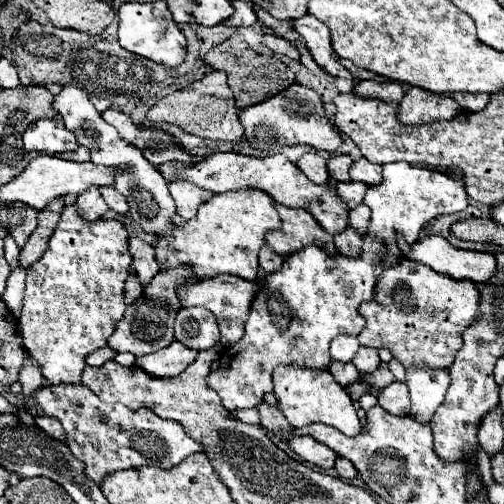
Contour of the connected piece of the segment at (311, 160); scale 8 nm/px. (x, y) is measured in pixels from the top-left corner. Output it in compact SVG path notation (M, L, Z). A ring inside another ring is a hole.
M315 152L311 154L303 154L297 162L297 166L303 170L303 174L315 182L315 184L327 184L329 182L329 172L327 172L327 162L317 156Z

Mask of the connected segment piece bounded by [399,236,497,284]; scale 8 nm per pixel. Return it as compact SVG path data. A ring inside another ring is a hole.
M399 236L399 246L407 254L407 258L427 264L433 270L457 280L467 278L483 284L491 276L495 276L497 260L493 254L459 250L451 246L443 236L427 236L413 246L407 246L407 242Z

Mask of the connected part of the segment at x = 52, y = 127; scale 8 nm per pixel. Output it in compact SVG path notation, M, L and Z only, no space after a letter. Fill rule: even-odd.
M59 118L53 120L37 120L23 134L23 144L29 152L45 152L45 154L61 154L73 152L79 148L75 134L65 128Z

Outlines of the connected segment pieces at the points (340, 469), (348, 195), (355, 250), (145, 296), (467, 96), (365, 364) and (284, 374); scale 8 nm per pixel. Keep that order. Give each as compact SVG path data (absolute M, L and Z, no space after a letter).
M337 458L337 462L335 462L335 470L337 470L337 474L341 476L341 478L357 478L357 470L353 468L353 464L347 460L347 458Z
M347 182L347 184L337 184L337 194L339 198L347 204L349 210L357 208L363 202L363 194L365 194L367 186L363 182Z
M345 228L343 232L333 236L333 242L343 256L357 256L361 252L361 234L355 232L355 228Z
M179 266L179 268L161 270L159 274L155 274L151 284L145 286L141 298L135 300L135 304L127 306L123 320L119 320L107 344L117 352L131 352L135 356L145 356L169 346L173 342L173 320L181 308L175 288L187 280L187 272L191 272L191 268Z
M459 92L453 96L463 110L467 112L481 112L485 110L485 106L489 104L489 96L487 94L471 94L471 92Z
M361 346L359 352L357 352L357 356L353 358L353 364L357 366L357 370L359 370L361 374L367 374L367 372L375 372L375 370L379 368L381 360L379 360L379 354L377 354L375 348L365 348L365 346Z
M277 366L273 372L275 396L279 400L281 412L295 426L303 428L313 422L321 422L337 428L345 436L357 436L363 430L363 424L357 416L351 396L345 388L341 388L329 370L309 370L299 366Z

